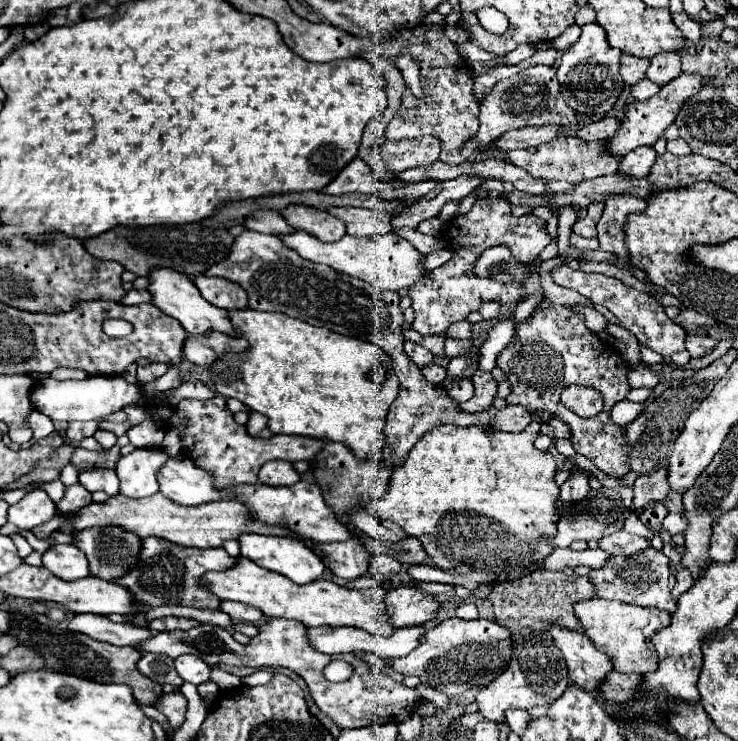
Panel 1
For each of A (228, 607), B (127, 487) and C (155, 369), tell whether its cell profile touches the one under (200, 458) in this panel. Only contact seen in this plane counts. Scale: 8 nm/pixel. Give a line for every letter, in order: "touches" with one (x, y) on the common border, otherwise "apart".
A: apart
B: apart
C: apart

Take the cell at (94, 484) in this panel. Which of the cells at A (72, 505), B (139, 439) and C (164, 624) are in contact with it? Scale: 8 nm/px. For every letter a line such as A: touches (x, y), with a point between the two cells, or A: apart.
A: touches (85, 487)
B: apart
C: apart

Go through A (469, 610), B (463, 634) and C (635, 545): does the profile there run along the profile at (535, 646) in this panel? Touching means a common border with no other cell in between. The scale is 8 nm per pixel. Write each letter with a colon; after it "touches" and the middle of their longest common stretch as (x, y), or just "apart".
A: apart
B: touches (506, 666)
C: apart

